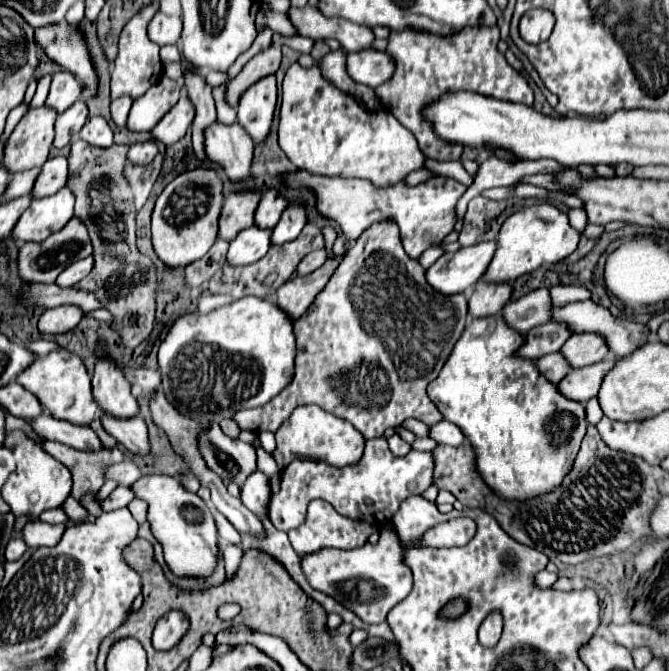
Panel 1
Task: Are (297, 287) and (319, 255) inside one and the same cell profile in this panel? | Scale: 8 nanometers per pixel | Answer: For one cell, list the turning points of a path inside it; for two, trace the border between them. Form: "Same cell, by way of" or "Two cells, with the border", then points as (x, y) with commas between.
Two cells, with the border (295, 274), (298, 276), (311, 274), (326, 262), (330, 254)

